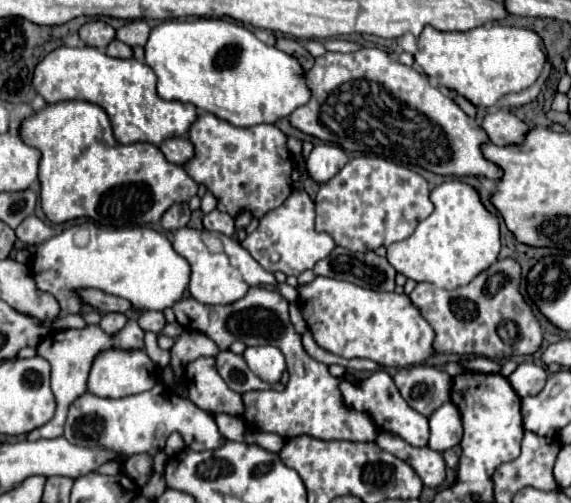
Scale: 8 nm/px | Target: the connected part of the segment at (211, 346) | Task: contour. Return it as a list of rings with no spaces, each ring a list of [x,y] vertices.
[[[185,330],[171,348],[171,368],[181,378],[189,362],[193,362],[199,356],[217,356],[217,354],[219,354],[219,348],[209,336],[203,336],[203,332],[189,334]]]

